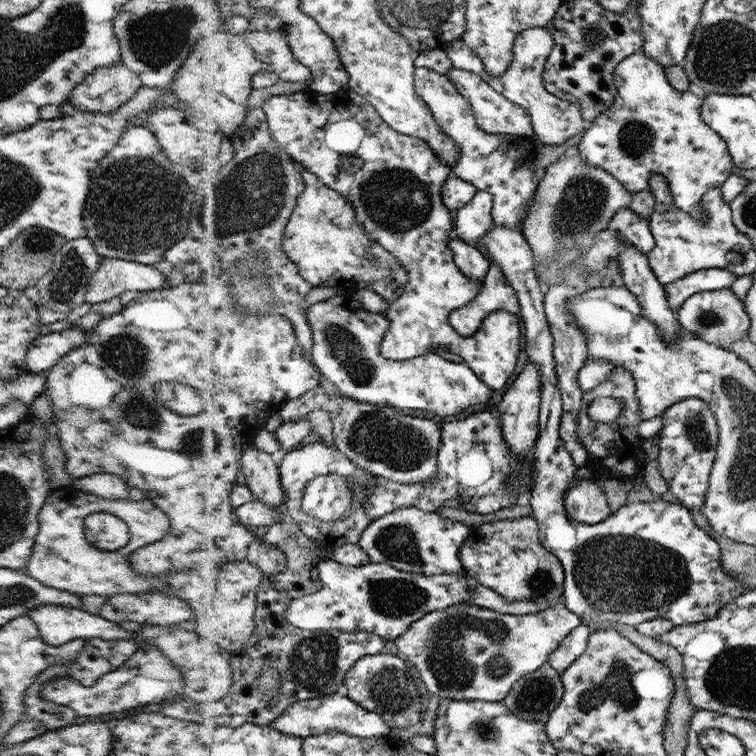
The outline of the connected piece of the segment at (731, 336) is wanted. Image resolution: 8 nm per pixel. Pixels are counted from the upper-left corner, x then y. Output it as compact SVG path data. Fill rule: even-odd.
M730 289L718 291L705 291L690 296L682 308L678 310L678 317L681 328L691 331L700 338L714 344L722 349L728 350L732 342L742 341L746 336L748 328L750 328L750 318L746 314L746 306L742 306L742 302L732 294Z

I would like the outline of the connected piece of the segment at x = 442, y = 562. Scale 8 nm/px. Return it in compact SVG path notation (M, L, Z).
M417 506L396 509L376 519L361 538L360 546L372 557L373 563L390 564L406 572L426 576L454 574L463 571L460 549L470 534L466 522L444 518L438 512L428 512Z

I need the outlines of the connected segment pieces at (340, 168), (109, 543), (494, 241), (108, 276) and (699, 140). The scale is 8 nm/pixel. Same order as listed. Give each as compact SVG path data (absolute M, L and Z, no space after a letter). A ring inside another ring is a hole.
M304 90L303 92L291 93L286 95L272 95L263 106L268 113L269 123L275 139L295 158L297 162L304 164L310 172L317 174L320 178L330 187L341 192L351 203L355 206L358 220L361 225L371 234L374 241L380 241L387 249L390 249L402 262L407 266L410 275L410 285L406 289L404 296L397 300L396 303L392 303L392 308L389 312L385 313L386 317L392 321L390 330L386 332L386 338L382 343L382 356L388 358L388 360L411 360L416 359L418 356L432 353L434 346L440 346L462 356L464 362L472 368L484 381L484 384L491 385L492 388L498 390L502 386L506 386L508 378L512 376L512 372L516 370L516 358L518 358L518 352L520 352L520 326L518 326L518 320L516 316L512 314L492 314L486 316L481 326L472 336L462 336L455 331L455 328L451 323L452 312L457 309L466 307L472 300L479 296L480 292L484 288L484 281L474 281L464 276L462 269L458 270L458 265L454 264L454 253L452 252L450 234L452 234L452 212L444 202L444 185L448 182L448 179L452 178L453 168L447 163L441 160L438 153L433 150L432 145L422 138L416 136L408 136L398 132L395 128L392 128L391 124L388 124L382 116L380 111L369 101L357 92L345 91L341 94L333 93L332 95L326 95L314 90Z
M102 511L88 516L83 531L90 549L116 551L130 540L128 525L119 516Z
M494 224L482 240L491 256L490 263L501 268L511 288L519 294L520 315L526 328L526 354L529 361L535 362L541 372L542 406L539 408L539 438L533 452L535 485L525 502L532 507L531 516L539 520L543 544L547 545L562 562L563 572L566 574L562 601L570 612L576 613L587 622L618 622L635 627L654 618L664 618L675 625L699 623L714 618L727 602L739 597L747 588L741 584L741 580L732 578L725 572L719 560L720 545L694 523L689 509L680 503L656 498L654 501L638 503L626 501L616 512L598 524L584 524L567 516L562 498L566 485L572 481L578 467L567 453L559 433L563 402L561 390L557 385L554 341L543 306L545 289L534 270L532 249L520 231Z
M101 257L88 286L85 302L95 305L127 291L163 289L172 281L153 265L118 258Z
M641 51L619 62L613 77L617 88L614 102L587 123L583 139L578 143L578 150L589 163L612 173L631 193L650 189L651 176L661 174L667 180L676 206L695 219L704 220L701 200L713 186L719 186L732 175L730 170L735 165L734 160L727 141L704 121L701 108L706 93L693 88L680 91L670 83L665 71L666 68L658 61Z

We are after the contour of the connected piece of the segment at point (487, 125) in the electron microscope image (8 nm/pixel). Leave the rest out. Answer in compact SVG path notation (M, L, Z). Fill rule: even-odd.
M452 68L449 78L455 87L463 93L474 109L475 120L484 132L488 134L516 135L521 137L534 138L535 130L531 121L531 116L525 108L522 108L514 101L508 100L501 93L496 92L486 81L476 74L468 72L468 69Z

